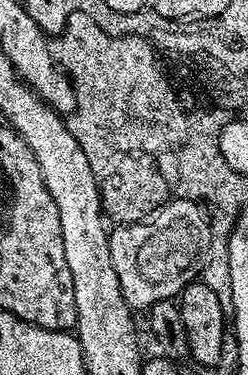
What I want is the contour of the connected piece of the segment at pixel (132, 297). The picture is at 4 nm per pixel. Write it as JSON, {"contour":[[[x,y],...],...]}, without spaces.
{"contour":[[[180,197],[170,198],[169,202],[156,212],[157,228],[142,241],[141,244],[131,246],[127,253],[117,259],[115,273],[119,273],[119,281],[129,301],[129,306],[137,309],[142,303],[142,308],[147,309],[160,299],[173,299],[180,296],[181,290],[191,282],[194,282],[202,274],[202,264],[211,250],[211,242],[215,234],[210,227],[210,212],[200,202],[183,199]]]}

